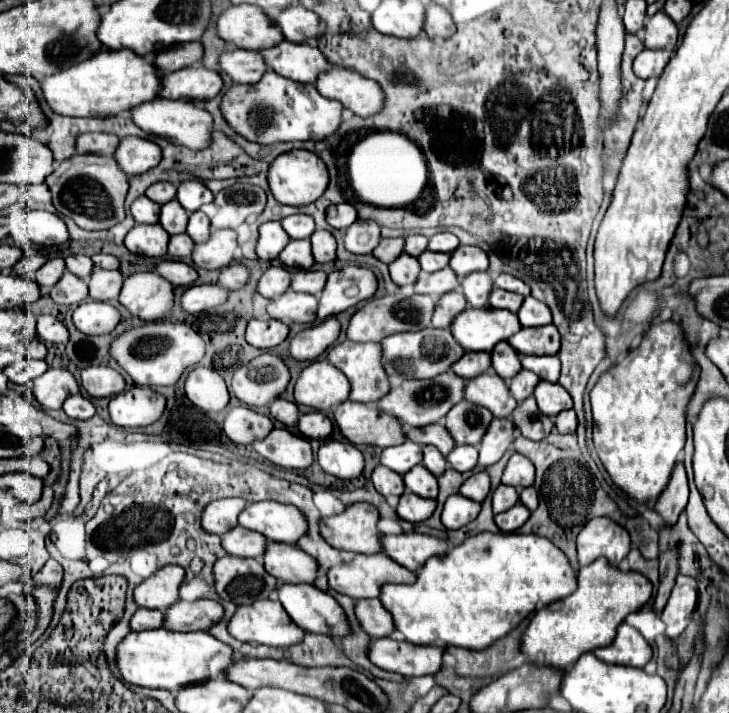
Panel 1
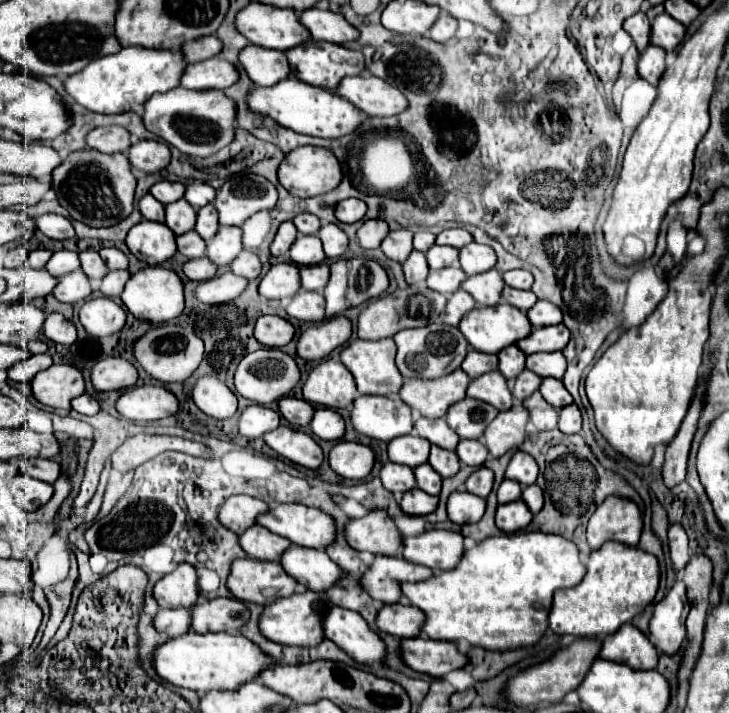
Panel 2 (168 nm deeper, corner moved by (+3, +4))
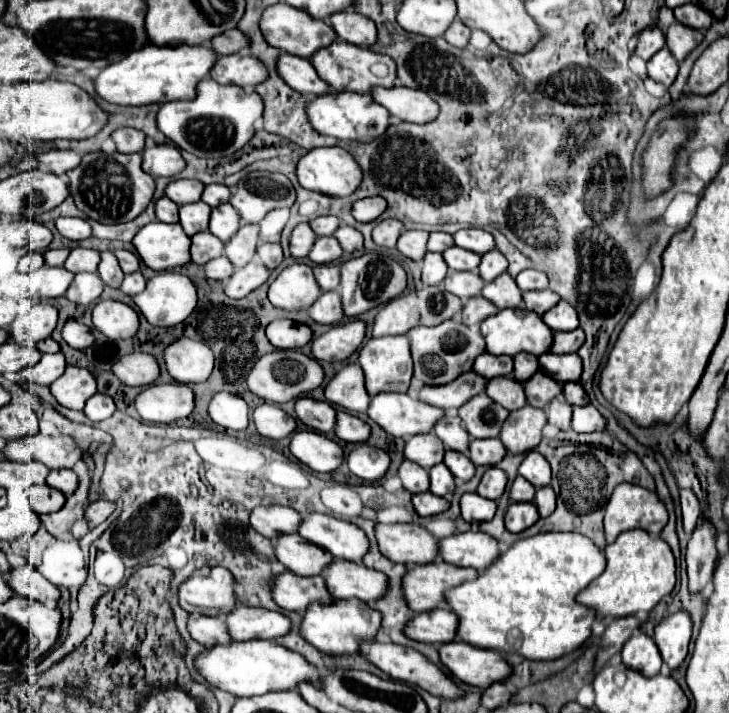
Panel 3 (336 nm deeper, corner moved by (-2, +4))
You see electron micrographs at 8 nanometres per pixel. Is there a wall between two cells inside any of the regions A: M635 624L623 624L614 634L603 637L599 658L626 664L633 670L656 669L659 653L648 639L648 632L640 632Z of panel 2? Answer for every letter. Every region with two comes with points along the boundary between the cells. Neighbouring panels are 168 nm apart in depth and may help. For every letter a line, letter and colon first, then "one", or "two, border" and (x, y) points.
A: one

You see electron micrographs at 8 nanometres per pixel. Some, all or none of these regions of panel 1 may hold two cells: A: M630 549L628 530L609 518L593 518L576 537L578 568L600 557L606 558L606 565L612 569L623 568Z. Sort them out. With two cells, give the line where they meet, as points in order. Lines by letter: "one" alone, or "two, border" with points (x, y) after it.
A: one

